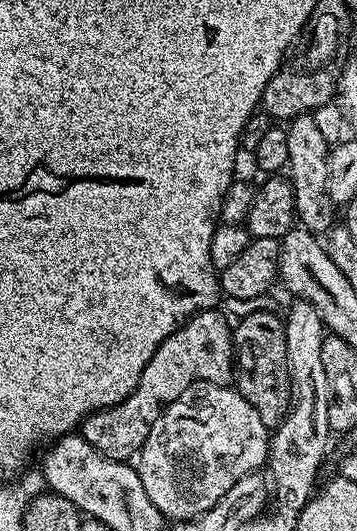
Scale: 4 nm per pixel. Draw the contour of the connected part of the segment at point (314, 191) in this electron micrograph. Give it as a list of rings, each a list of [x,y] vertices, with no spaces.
[[[313,114],[293,117],[286,127],[289,146],[288,180],[295,191],[295,216],[303,228],[317,235],[327,234],[337,220],[337,206],[329,199],[325,189],[328,185],[328,150],[330,144],[321,134]]]

